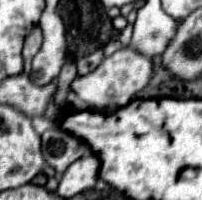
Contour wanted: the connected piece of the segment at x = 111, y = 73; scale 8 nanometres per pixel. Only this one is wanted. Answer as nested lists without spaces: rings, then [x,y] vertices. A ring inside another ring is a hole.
[[[127,46],[127,48],[113,52],[111,56],[103,58],[103,62],[95,70],[91,70],[89,74],[77,76],[71,82],[71,90],[79,98],[83,98],[93,110],[109,114],[111,110],[127,106],[131,100],[135,100],[137,94],[151,82],[153,74],[155,74],[153,72],[153,58],[137,52],[133,46]]]

